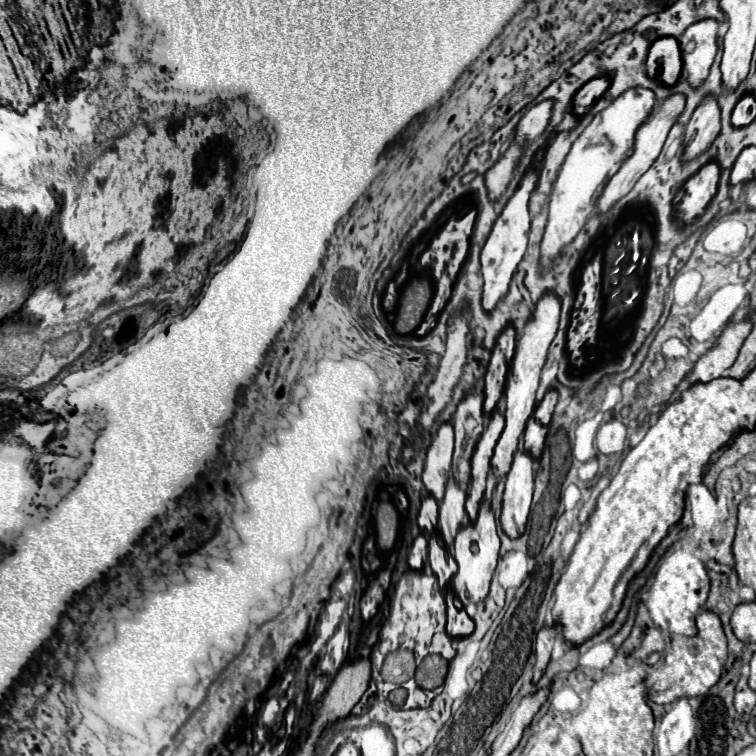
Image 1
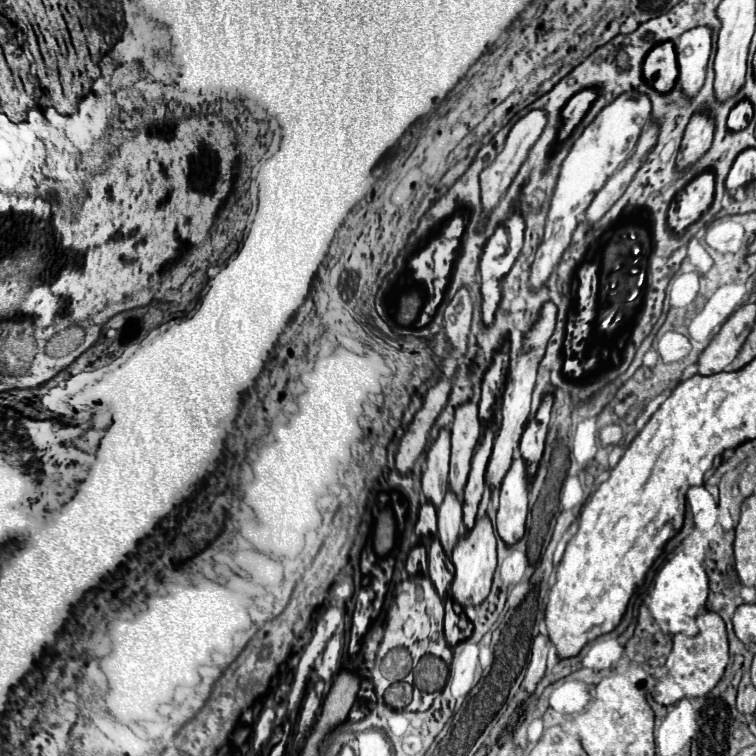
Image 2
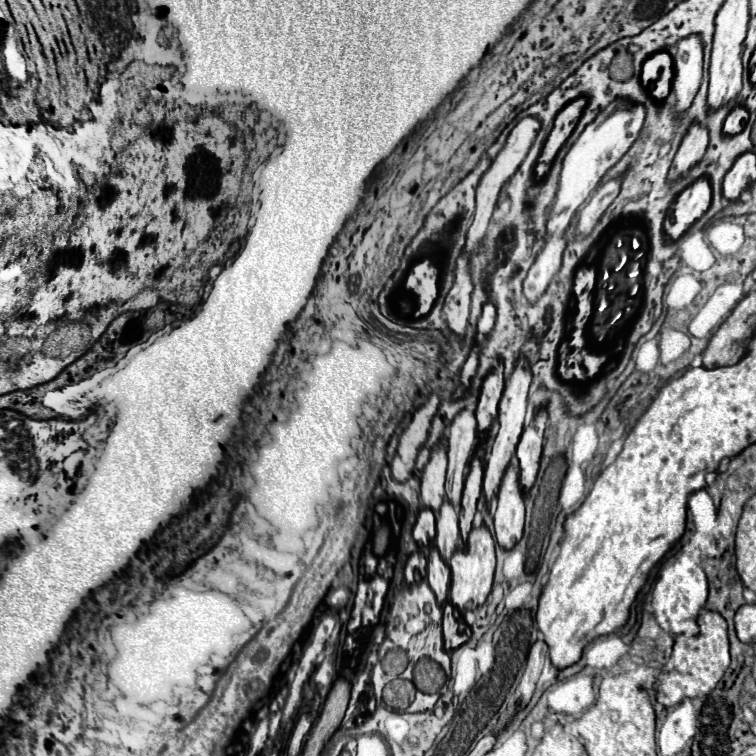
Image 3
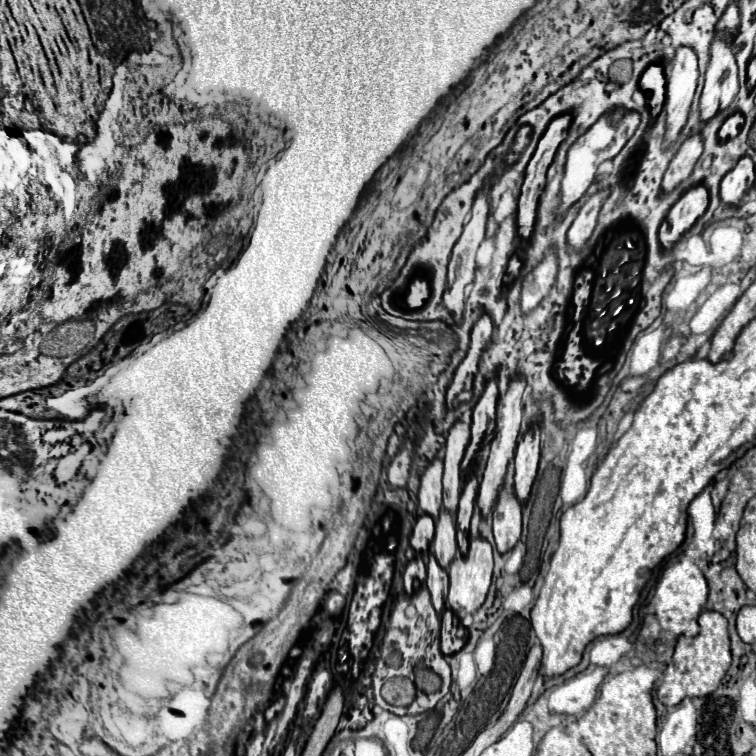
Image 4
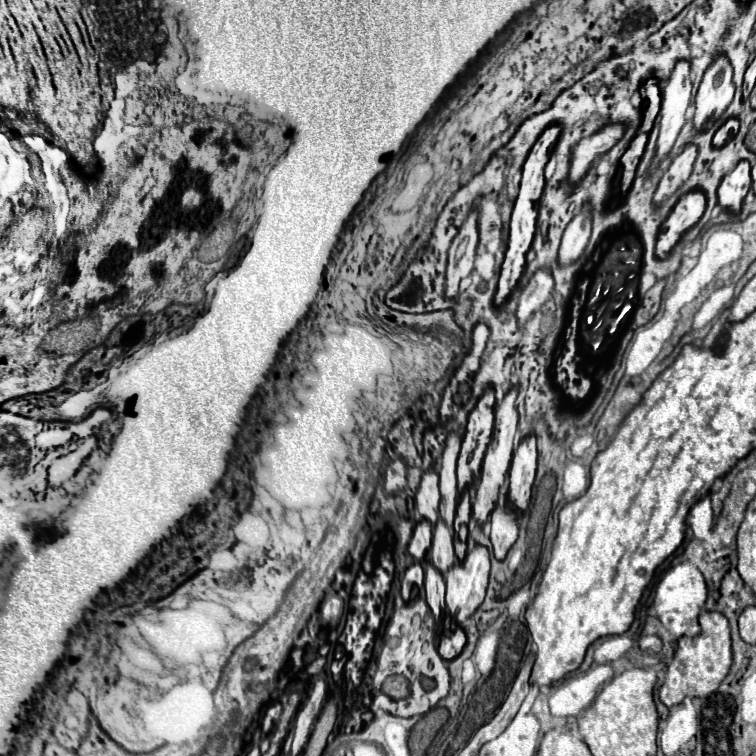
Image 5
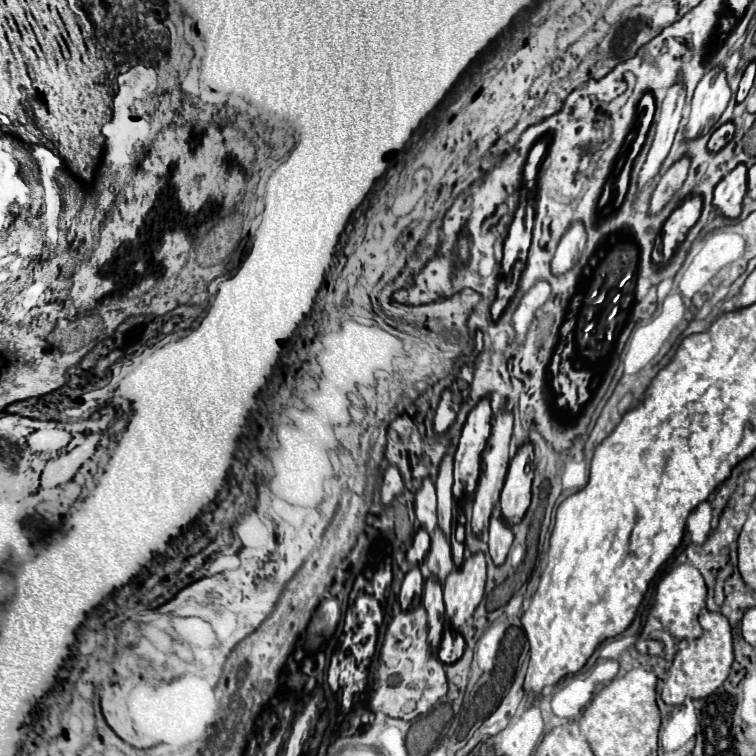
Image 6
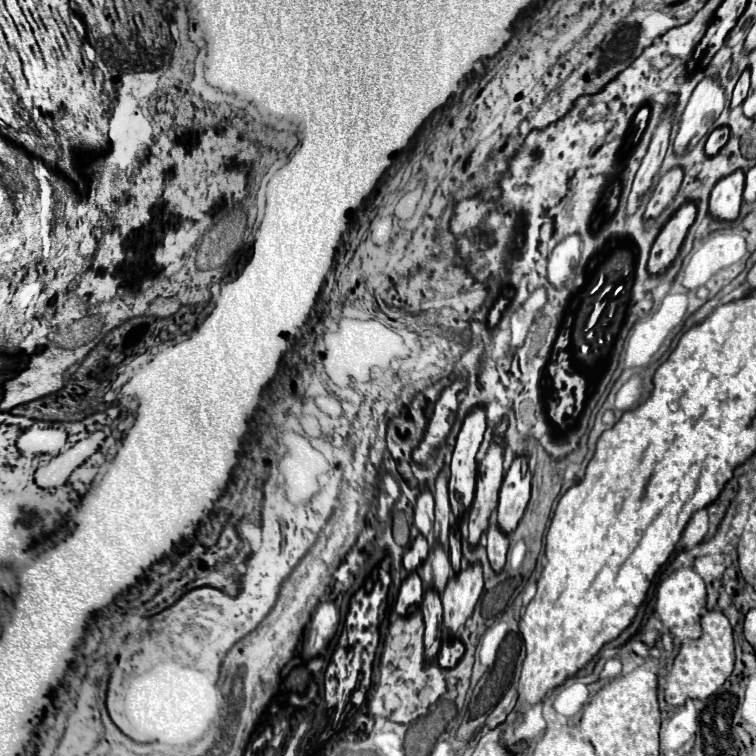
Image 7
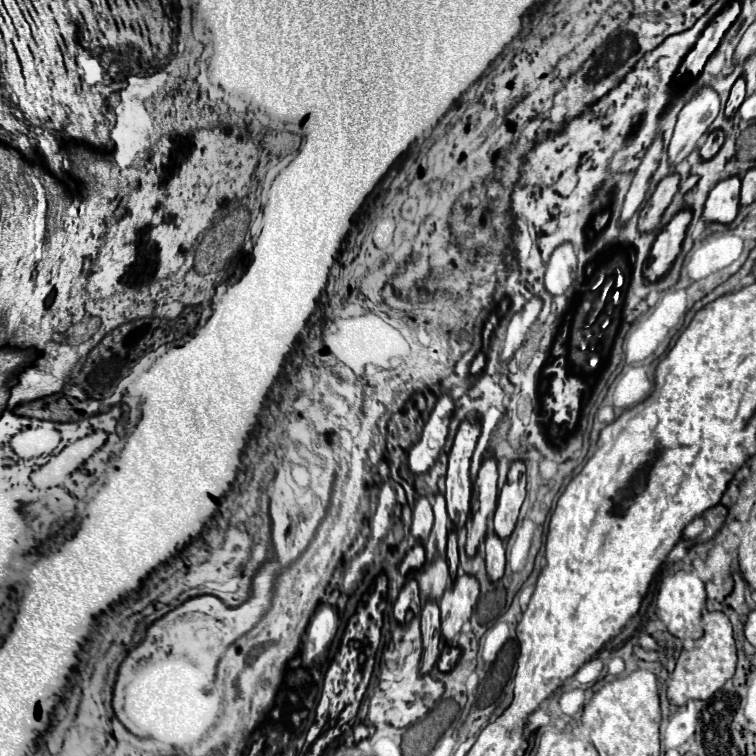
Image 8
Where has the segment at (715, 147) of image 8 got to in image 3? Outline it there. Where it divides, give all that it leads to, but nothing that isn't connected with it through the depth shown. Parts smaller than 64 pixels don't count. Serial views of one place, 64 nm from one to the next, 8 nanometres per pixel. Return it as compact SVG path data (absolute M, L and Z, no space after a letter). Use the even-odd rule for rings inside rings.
M738 106L738 108L734 108L734 110L728 114L722 132L728 134L728 136L734 136L734 134L738 134L738 132L744 128L746 122L748 122L748 112L746 112L746 108Z

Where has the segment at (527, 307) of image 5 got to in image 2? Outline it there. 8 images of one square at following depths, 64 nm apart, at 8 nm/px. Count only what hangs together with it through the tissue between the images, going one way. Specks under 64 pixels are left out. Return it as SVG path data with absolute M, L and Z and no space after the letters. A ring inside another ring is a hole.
M636 92L622 94L614 102L610 102L582 132L582 136L572 144L566 160L562 162L562 170L558 176L558 184L554 188L554 196L550 200L550 212L546 220L546 234L536 250L536 258L530 268L528 286L538 290L550 278L554 268L560 264L564 250L570 246L572 232L578 224L578 218L584 214L596 192L604 186L604 182L632 156L636 142L640 138L642 128L648 124L650 116L650 100Z

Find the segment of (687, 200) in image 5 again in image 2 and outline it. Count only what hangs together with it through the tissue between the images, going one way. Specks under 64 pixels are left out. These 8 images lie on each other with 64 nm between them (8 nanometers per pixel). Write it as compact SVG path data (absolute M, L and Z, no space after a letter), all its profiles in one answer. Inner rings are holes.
M702 172L680 190L668 210L668 226L672 232L682 234L692 222L696 222L712 204L714 174Z

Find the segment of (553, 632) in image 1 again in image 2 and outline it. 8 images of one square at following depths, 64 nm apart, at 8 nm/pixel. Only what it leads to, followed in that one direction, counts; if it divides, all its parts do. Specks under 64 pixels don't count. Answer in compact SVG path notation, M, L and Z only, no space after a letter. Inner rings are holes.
M538 636L534 638L534 644L532 644L532 654L530 654L530 664L528 664L528 670L526 670L526 676L522 680L522 688L532 694L536 684L540 682L540 678L544 676L544 670L546 670L546 656L548 656L548 650L550 650L552 642L548 636Z

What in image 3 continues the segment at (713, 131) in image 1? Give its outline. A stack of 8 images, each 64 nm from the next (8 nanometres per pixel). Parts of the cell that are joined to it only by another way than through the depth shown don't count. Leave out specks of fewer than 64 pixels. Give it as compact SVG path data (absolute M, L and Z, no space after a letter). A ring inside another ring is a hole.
M692 124L686 136L682 138L676 158L668 170L668 182L684 178L690 172L690 168L702 160L706 148L708 148L708 130L698 124Z

